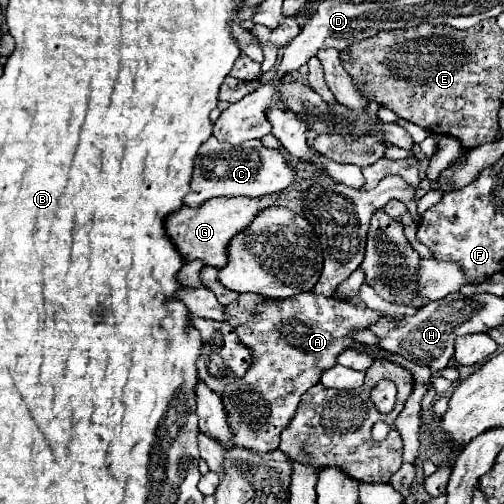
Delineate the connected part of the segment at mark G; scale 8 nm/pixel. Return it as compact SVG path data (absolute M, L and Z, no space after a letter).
M271 195L265 199L249 199L249 197L237 197L237 199L209 199L209 203L201 205L197 211L191 207L181 207L173 211L169 217L165 217L165 233L173 241L177 253L183 261L203 261L209 267L225 267L225 243L229 243L229 237L237 235L241 227L247 227L249 221L253 221L253 215L257 211L277 205L279 195Z

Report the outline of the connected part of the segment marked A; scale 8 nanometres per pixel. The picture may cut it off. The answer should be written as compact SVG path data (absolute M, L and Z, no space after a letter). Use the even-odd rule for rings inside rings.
M307 291L285 301L267 299L265 303L257 303L253 319L235 327L241 343L251 349L253 361L247 373L229 383L221 395L233 443L261 453L275 451L279 435L291 423L301 395L319 383L325 369L337 365L337 355L353 345L351 333L371 327L379 317L391 319L389 315L367 309L359 295L339 299Z

